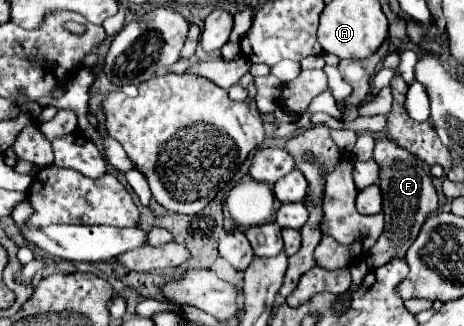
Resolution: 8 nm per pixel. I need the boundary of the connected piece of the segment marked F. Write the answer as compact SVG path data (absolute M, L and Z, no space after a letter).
M389 136L375 140L373 158L379 164L379 186L383 192L383 214L385 214L385 230L377 244L371 248L367 256L367 264L371 268L379 268L393 258L403 258L413 240L417 238L425 218L437 210L437 194L431 184L431 176L427 174L421 160L411 156L405 148L399 148Z

